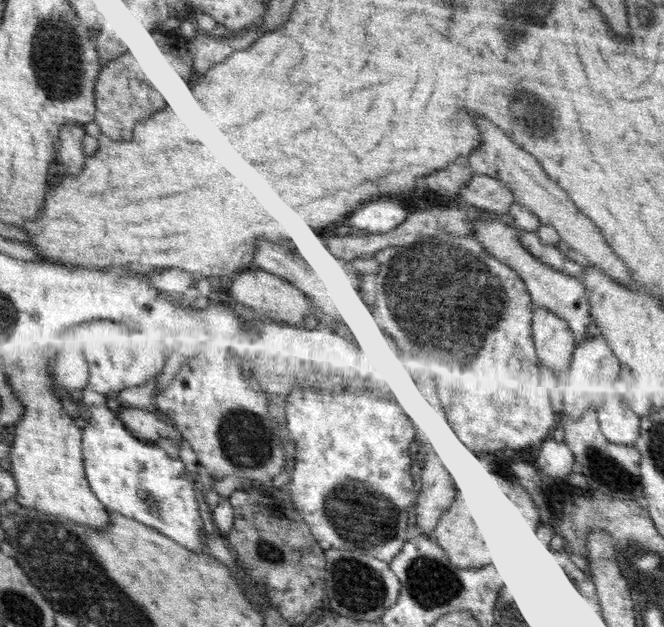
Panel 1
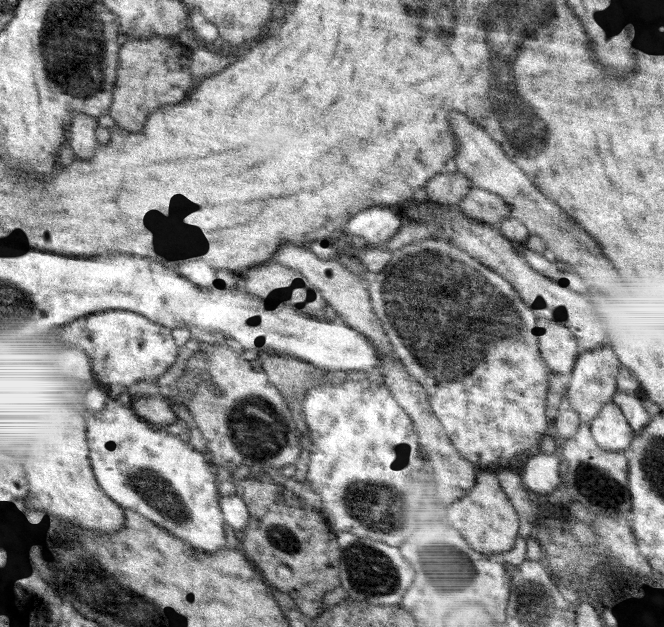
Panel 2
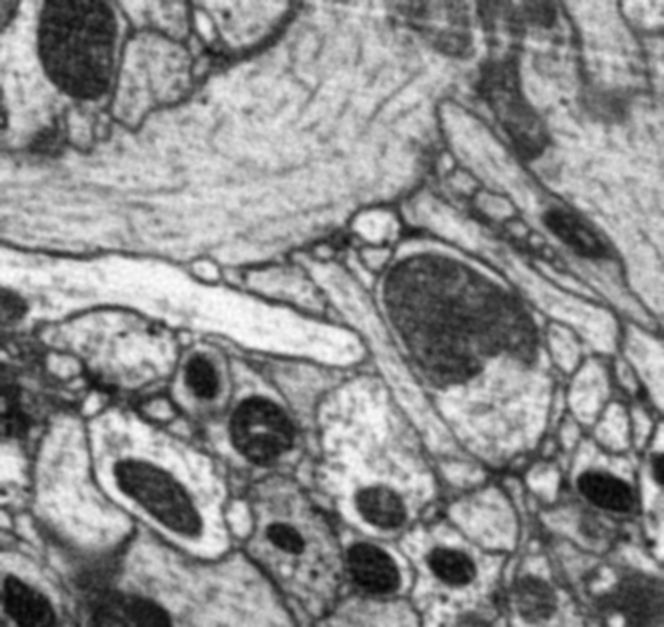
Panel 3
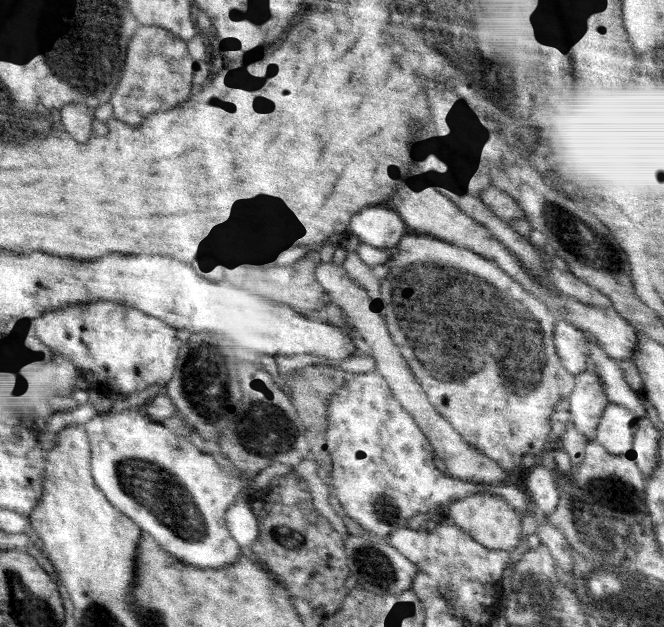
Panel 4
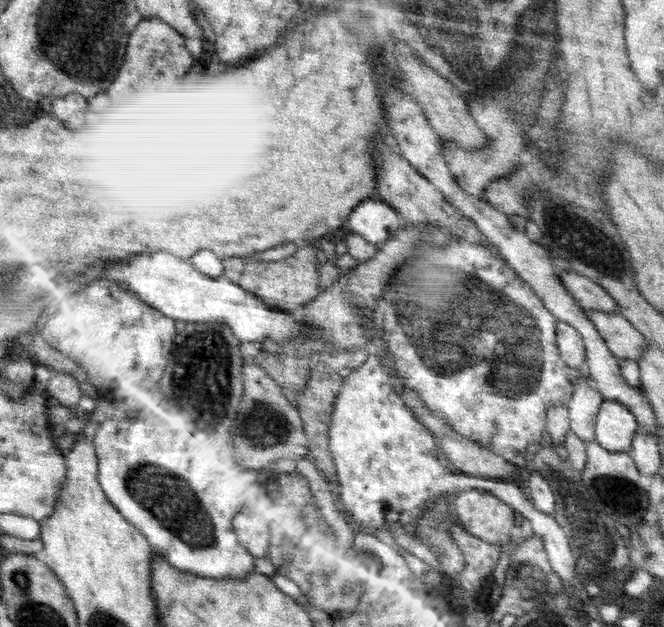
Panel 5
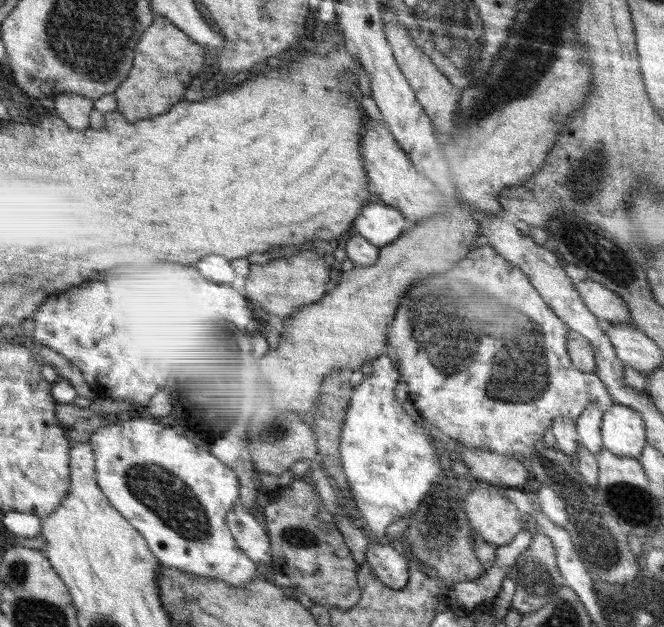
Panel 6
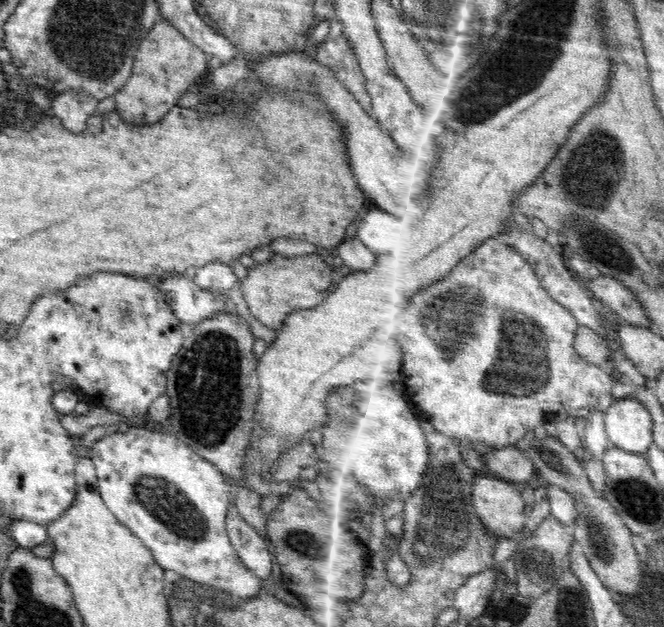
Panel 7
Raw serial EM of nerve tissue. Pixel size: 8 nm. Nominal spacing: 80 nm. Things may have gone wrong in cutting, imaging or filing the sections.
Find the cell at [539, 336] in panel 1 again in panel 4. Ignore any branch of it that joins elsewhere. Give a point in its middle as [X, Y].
[572, 344]

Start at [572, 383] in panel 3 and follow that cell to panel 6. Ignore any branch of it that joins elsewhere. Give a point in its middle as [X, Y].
[589, 425]

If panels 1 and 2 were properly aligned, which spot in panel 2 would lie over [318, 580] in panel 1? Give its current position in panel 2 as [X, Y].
[329, 568]

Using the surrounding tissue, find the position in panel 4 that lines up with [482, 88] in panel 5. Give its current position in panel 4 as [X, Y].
[487, 93]

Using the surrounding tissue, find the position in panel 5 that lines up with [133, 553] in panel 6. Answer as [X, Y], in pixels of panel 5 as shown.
[138, 558]

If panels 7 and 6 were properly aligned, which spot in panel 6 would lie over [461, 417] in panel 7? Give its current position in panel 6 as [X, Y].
[460, 424]

